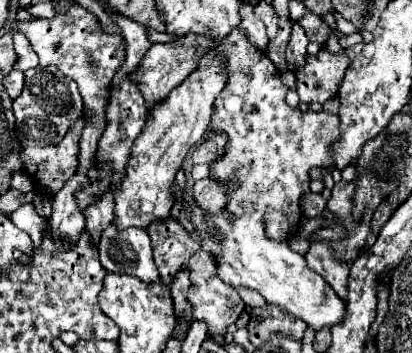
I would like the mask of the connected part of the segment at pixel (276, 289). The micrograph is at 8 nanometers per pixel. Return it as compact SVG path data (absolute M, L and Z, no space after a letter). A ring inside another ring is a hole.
M184 203L188 221L194 225L200 237L200 249L208 251L218 263L218 275L232 287L248 287L258 291L268 303L286 309L290 315L306 321L314 331L332 327L344 319L346 305L332 291L332 287L306 265L306 259L294 253L288 241L276 241L266 235L264 217L260 213L234 215L222 209L222 213L204 213L196 203Z

